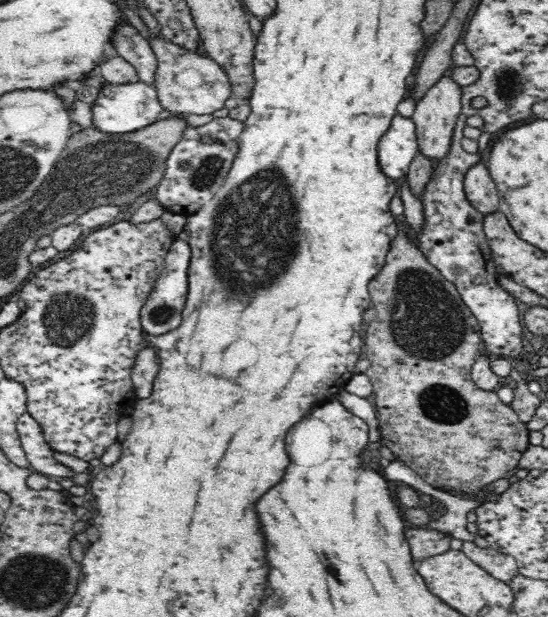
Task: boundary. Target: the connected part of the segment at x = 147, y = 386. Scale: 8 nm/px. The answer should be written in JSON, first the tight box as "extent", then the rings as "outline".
{"extent":[131,346,160,399],"outline":[[[146,346],[138,351],[135,357],[135,364],[131,369],[131,380],[138,399],[150,397],[152,384],[160,369],[157,360],[157,350],[152,346]]]}

